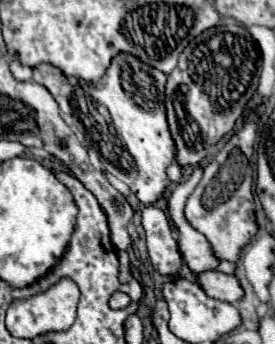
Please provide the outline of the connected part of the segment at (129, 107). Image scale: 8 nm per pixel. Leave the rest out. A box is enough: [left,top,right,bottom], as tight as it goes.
[33,55,177,205]

